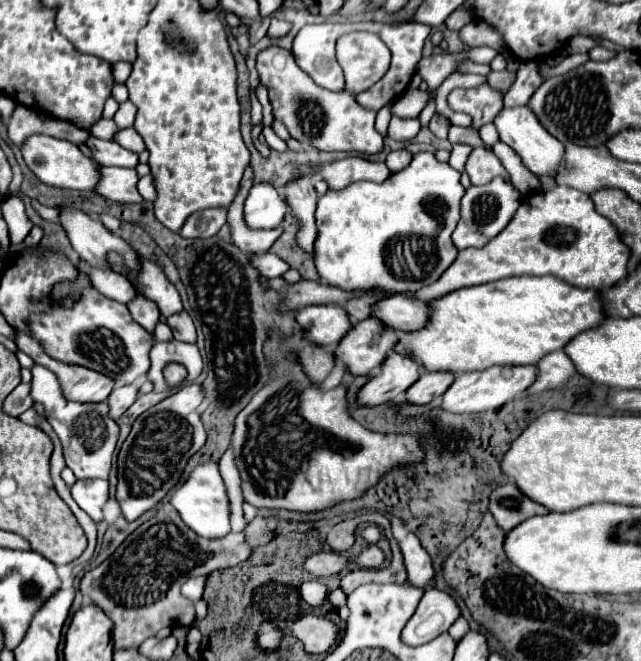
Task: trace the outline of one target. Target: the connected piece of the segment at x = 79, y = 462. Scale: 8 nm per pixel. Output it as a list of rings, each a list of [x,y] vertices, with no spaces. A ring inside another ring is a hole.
[[[34,366],[32,368],[32,390],[30,396],[34,402],[40,402],[46,410],[46,420],[58,434],[62,446],[64,446],[64,458],[66,466],[74,472],[76,478],[108,478],[110,464],[112,464],[112,454],[116,448],[116,440],[120,434],[118,422],[110,416],[108,404],[98,402],[98,404],[78,404],[72,400],[66,400],[62,396],[58,378],[54,372],[50,372],[44,366]]]

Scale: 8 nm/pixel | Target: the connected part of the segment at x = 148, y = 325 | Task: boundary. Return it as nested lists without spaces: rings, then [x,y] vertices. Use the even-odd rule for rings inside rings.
[[[136,292],[134,300],[128,302],[128,310],[130,310],[132,318],[140,326],[144,326],[148,332],[154,332],[154,326],[160,320],[160,310],[158,310],[158,304],[156,302],[146,300],[146,296],[142,296],[140,292]]]

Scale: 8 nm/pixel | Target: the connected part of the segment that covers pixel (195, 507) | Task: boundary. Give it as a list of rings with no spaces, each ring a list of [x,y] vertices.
[[[200,464],[192,470],[188,480],[172,494],[170,504],[180,514],[182,522],[202,538],[222,538],[230,532],[226,490],[218,472],[218,464]]]

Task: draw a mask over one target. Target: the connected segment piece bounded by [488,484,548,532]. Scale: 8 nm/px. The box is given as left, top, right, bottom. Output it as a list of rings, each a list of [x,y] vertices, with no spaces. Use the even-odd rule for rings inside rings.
[[[504,484],[492,492],[490,502],[488,502],[488,510],[494,516],[496,524],[504,532],[512,530],[514,526],[518,526],[520,522],[524,522],[530,516],[548,514],[548,510],[544,506],[522,496],[514,484]]]

